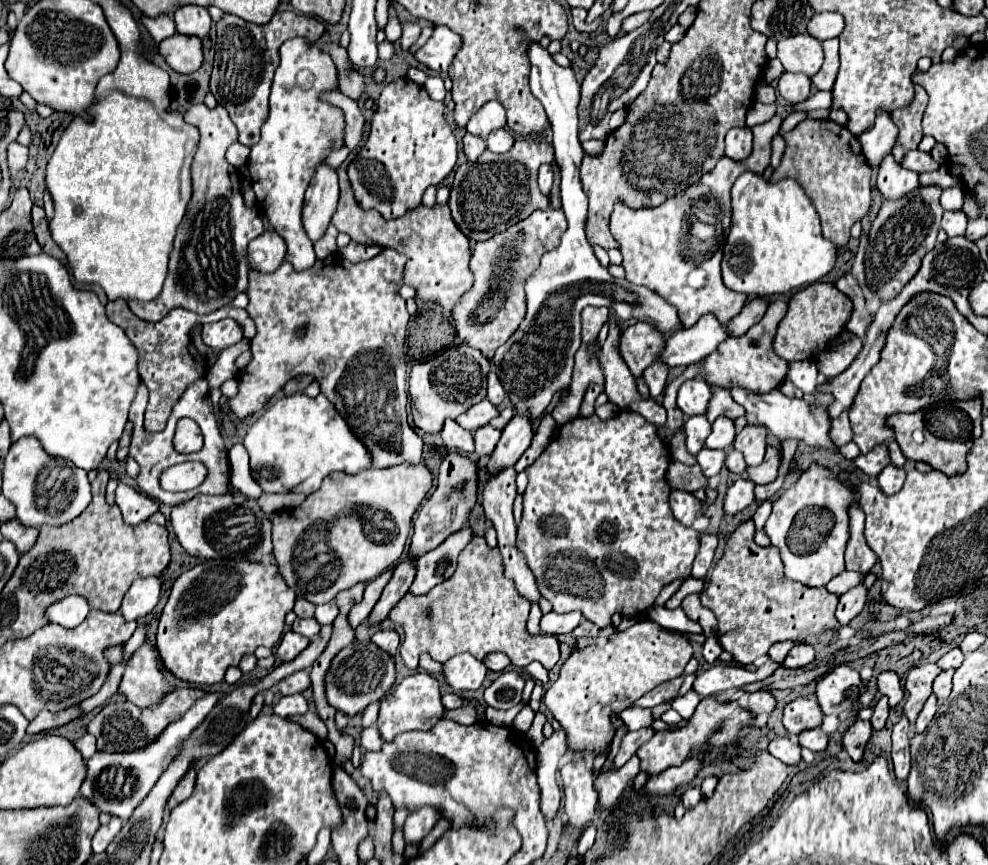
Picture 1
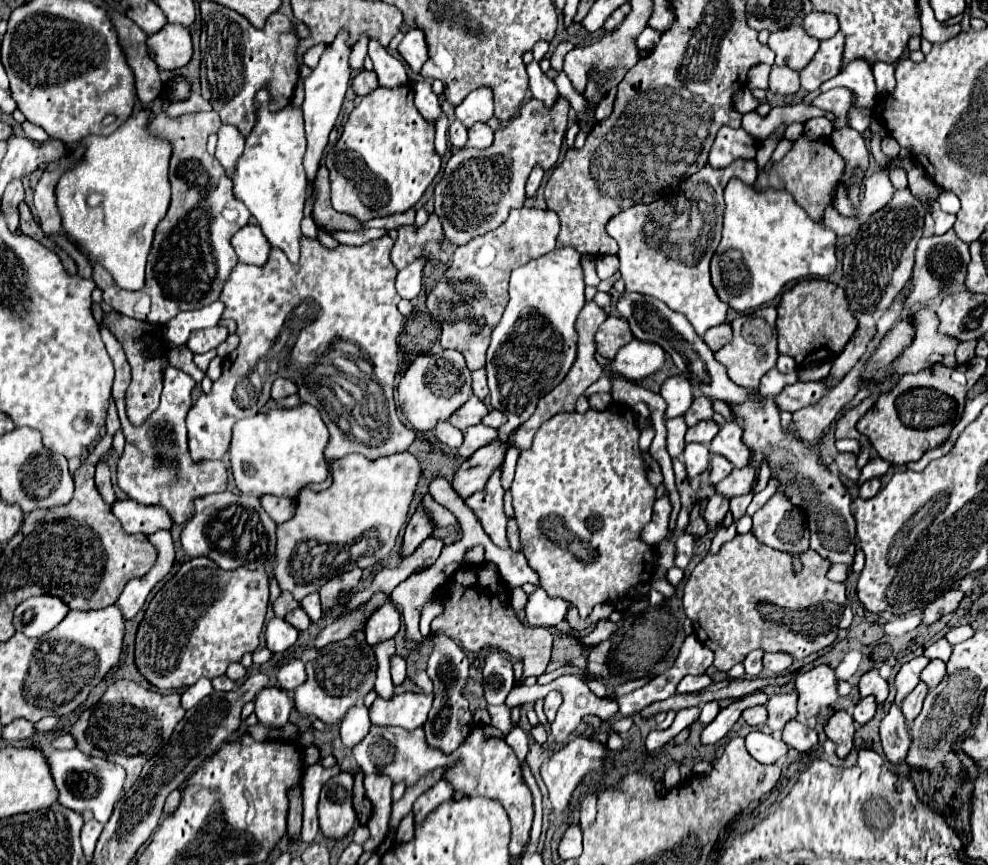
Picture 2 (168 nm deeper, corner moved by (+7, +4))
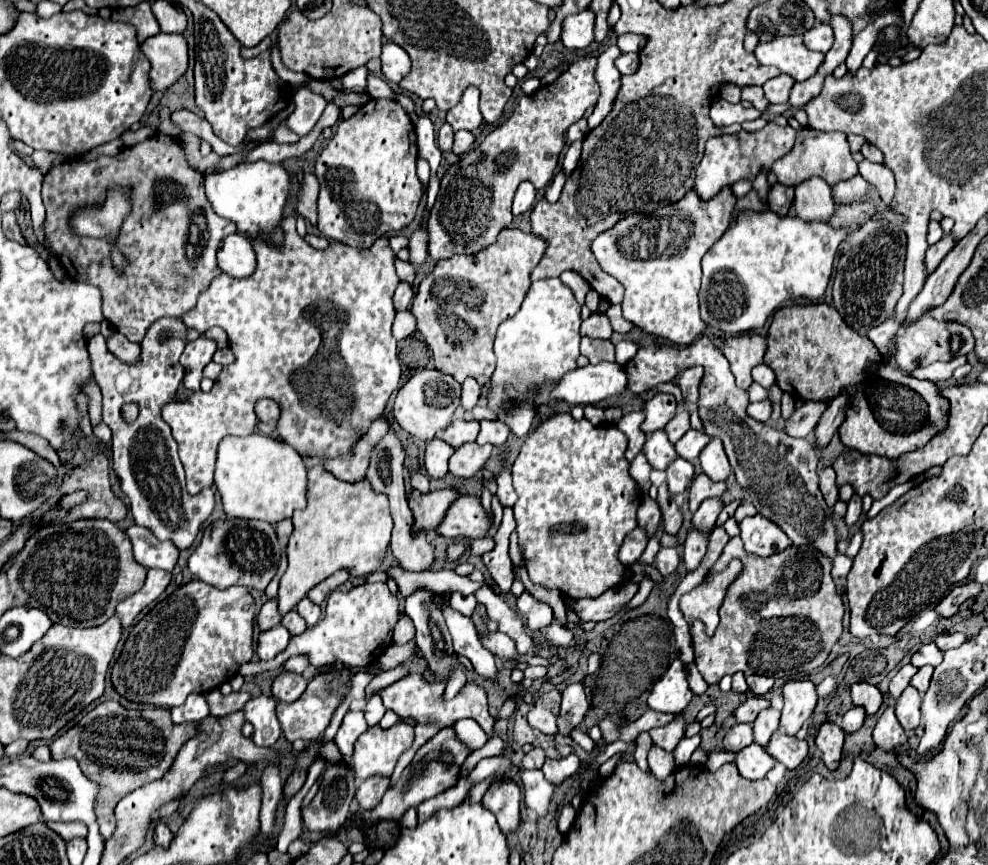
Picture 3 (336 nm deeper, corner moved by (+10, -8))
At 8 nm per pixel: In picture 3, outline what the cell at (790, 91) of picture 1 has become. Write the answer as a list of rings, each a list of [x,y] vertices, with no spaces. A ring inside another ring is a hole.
[[[778,75],[770,81],[764,83],[764,93],[766,93],[766,99],[770,103],[788,103],[788,97],[790,97],[790,89],[792,89],[794,81],[792,77],[788,75]]]

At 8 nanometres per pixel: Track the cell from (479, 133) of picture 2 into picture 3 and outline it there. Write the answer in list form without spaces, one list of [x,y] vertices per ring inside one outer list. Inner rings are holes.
[[[456,131],[452,151],[456,155],[464,155],[464,153],[468,153],[472,149],[474,149],[474,135],[470,131]]]

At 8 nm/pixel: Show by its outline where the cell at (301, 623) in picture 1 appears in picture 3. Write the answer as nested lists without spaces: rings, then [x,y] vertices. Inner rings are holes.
[[[290,611],[282,617],[282,625],[290,631],[290,635],[302,635],[306,631],[306,621],[298,617],[296,611]]]

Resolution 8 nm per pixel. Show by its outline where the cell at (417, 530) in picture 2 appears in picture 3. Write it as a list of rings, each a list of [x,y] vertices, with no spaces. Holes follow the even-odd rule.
[[[446,487],[440,491],[432,491],[432,493],[420,493],[420,491],[412,491],[408,497],[412,515],[414,515],[414,527],[412,531],[426,531],[432,533],[446,517],[450,505],[460,497],[462,493],[458,491],[458,487]]]

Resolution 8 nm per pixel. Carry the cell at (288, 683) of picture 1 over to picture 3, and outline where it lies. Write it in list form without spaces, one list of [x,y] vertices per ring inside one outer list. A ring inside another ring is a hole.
[[[282,671],[276,679],[274,679],[274,685],[272,685],[272,695],[276,701],[284,701],[284,703],[292,703],[296,701],[304,689],[306,689],[306,679],[298,673],[292,673],[292,671]]]

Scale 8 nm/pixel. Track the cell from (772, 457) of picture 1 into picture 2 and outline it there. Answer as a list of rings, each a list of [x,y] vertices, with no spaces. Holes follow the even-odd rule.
[[[735,467],[729,477],[725,477],[719,485],[715,485],[715,493],[719,493],[721,497],[727,497],[727,499],[733,499],[737,495],[749,493],[753,485],[755,485],[753,467],[741,467],[741,469]]]

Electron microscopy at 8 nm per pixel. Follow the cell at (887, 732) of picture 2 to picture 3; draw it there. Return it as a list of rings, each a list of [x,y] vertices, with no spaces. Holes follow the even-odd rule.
[[[886,707],[886,711],[878,717],[874,727],[874,743],[884,751],[894,751],[908,743],[908,737],[894,715],[894,707]]]

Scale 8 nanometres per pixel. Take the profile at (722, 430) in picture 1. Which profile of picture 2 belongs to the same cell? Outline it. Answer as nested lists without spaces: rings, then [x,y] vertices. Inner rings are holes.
[[[713,419],[701,421],[695,427],[689,427],[687,429],[685,441],[687,443],[703,443],[703,445],[707,445],[717,435],[717,431],[719,431],[719,427],[717,427],[717,423]]]

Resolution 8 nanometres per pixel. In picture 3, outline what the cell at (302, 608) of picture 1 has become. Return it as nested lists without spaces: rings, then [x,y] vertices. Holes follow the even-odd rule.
[[[270,599],[270,601],[264,603],[264,607],[260,609],[256,621],[258,621],[258,625],[260,625],[262,631],[272,629],[272,627],[276,627],[282,621],[282,615],[278,613],[278,605],[276,605],[274,599]]]

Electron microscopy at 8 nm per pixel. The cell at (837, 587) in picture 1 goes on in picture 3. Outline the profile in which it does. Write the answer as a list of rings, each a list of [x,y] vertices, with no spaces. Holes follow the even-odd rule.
[[[840,553],[840,557],[836,557],[836,561],[834,561],[834,565],[832,565],[832,577],[834,577],[834,579],[846,577],[848,571],[850,571],[850,567],[852,567],[852,559],[846,557],[844,553]]]

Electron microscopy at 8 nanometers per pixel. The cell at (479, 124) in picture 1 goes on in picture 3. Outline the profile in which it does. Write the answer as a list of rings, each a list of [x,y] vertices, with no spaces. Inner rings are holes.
[[[468,87],[464,91],[462,101],[448,111],[448,123],[454,131],[466,129],[476,131],[482,127],[482,111],[480,111],[480,91],[476,87]]]

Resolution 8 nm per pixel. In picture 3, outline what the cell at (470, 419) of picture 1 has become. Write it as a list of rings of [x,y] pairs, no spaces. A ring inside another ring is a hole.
[[[454,419],[454,421],[444,429],[442,439],[444,439],[448,445],[460,447],[460,445],[464,445],[464,443],[476,441],[476,437],[478,437],[478,429],[480,429],[480,423],[478,423],[478,421]]]

